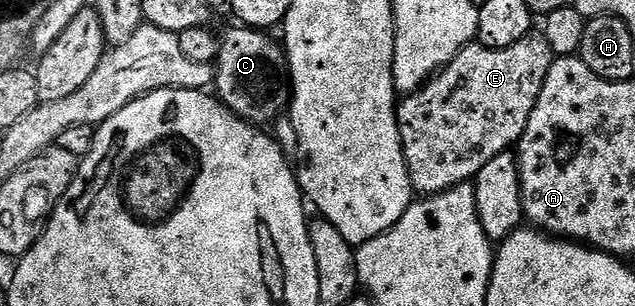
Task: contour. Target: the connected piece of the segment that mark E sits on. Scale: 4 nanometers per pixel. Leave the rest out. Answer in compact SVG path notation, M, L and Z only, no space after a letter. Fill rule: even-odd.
M529 34L508 48L487 48L472 42L439 69L419 91L404 95L398 101L397 111L412 189L429 197L458 184L474 181L479 171L493 162L497 154L514 149L525 134L533 106L537 106L541 86L545 86L545 78L556 58L542 34Z

